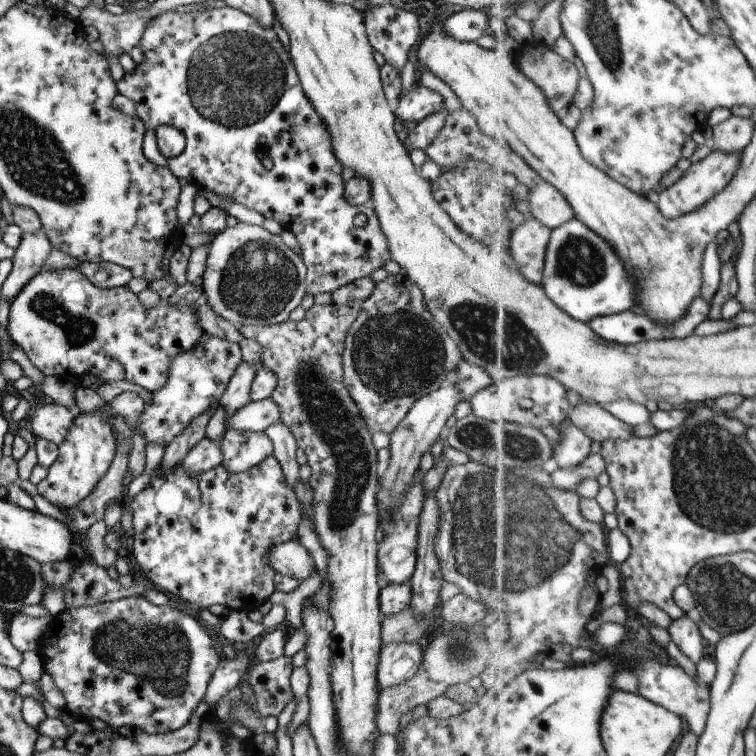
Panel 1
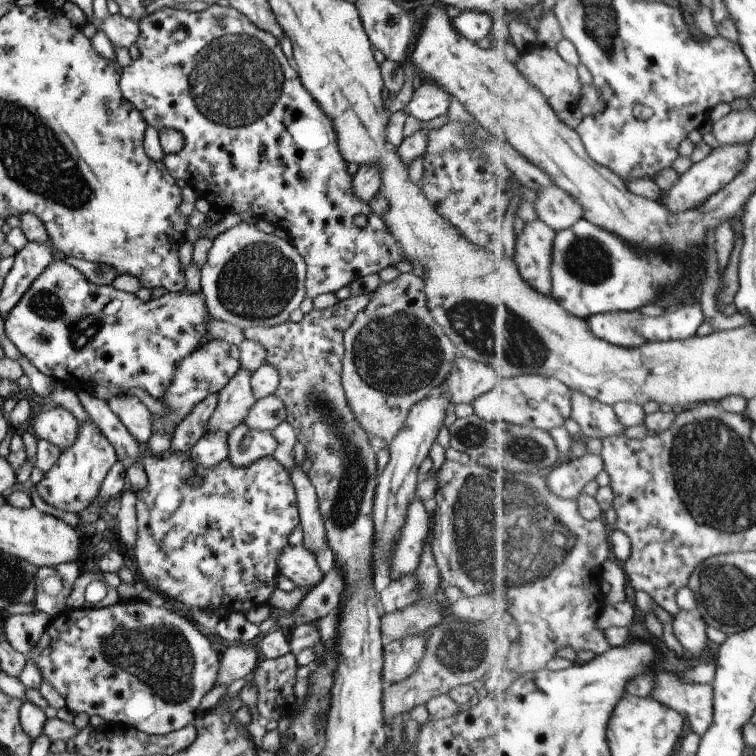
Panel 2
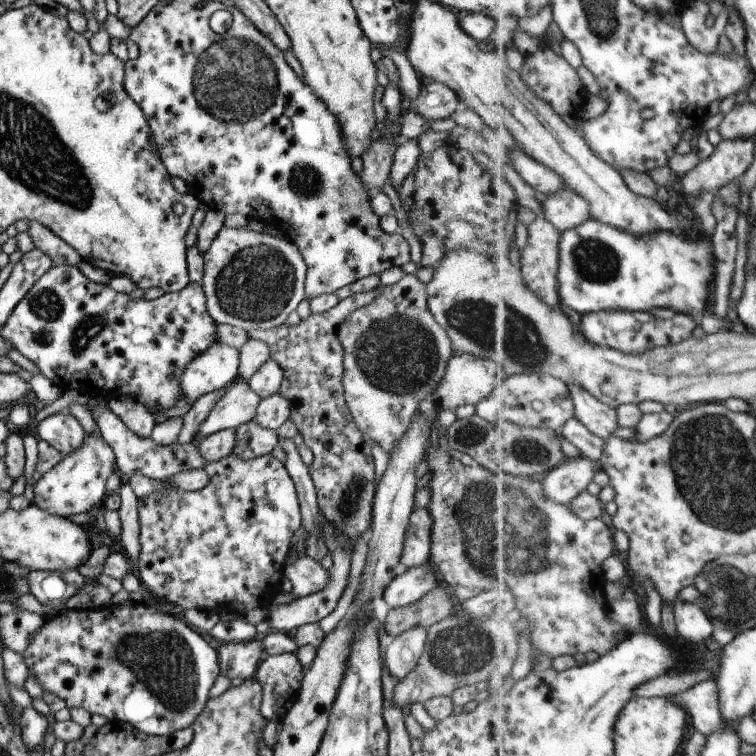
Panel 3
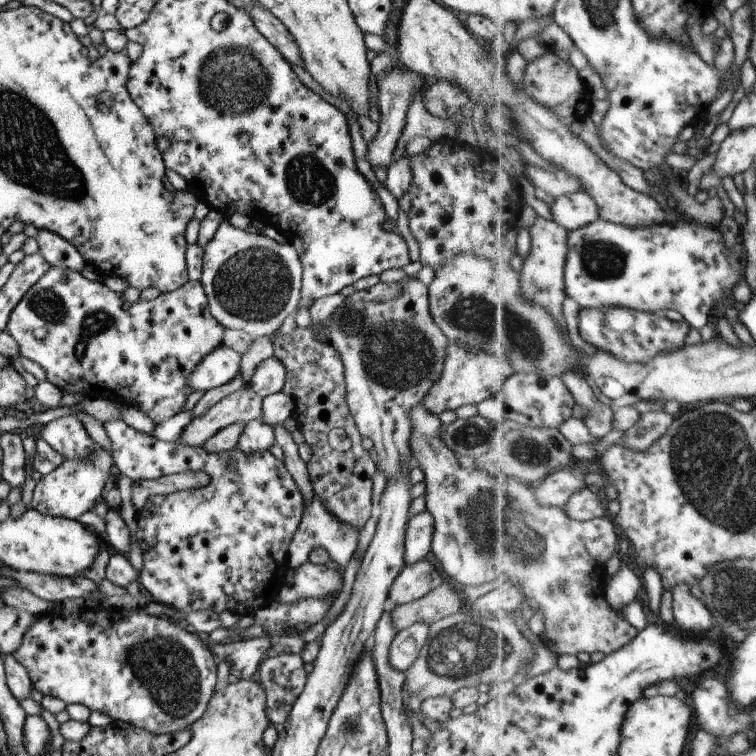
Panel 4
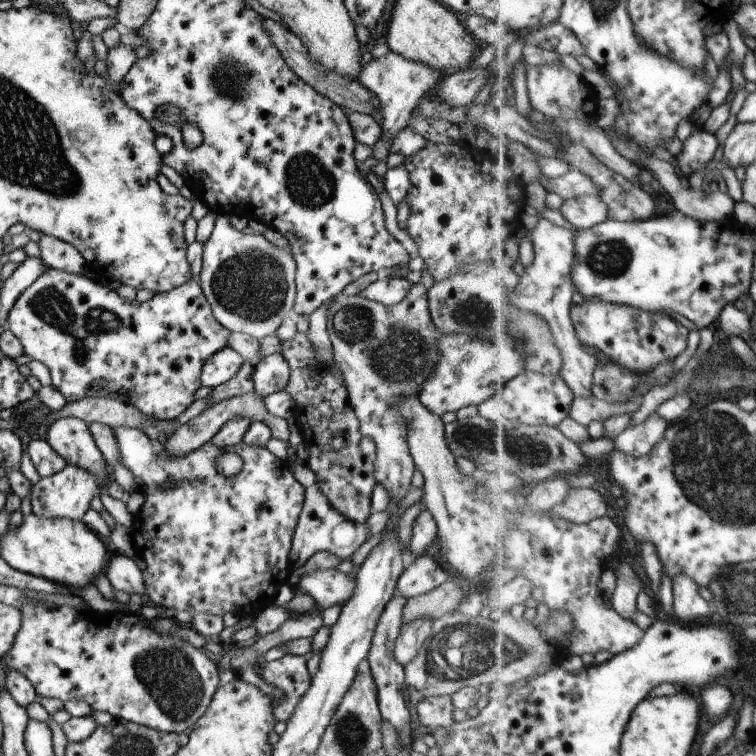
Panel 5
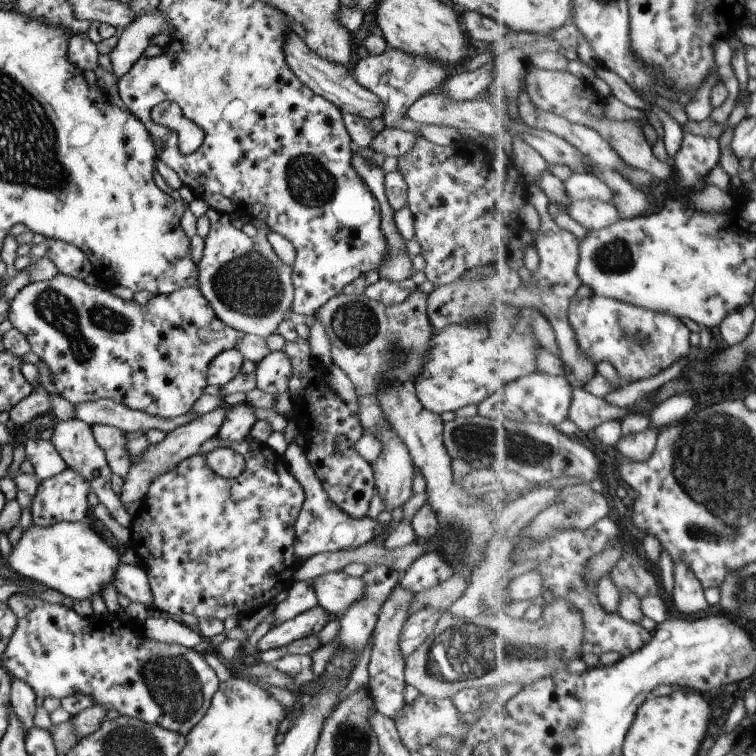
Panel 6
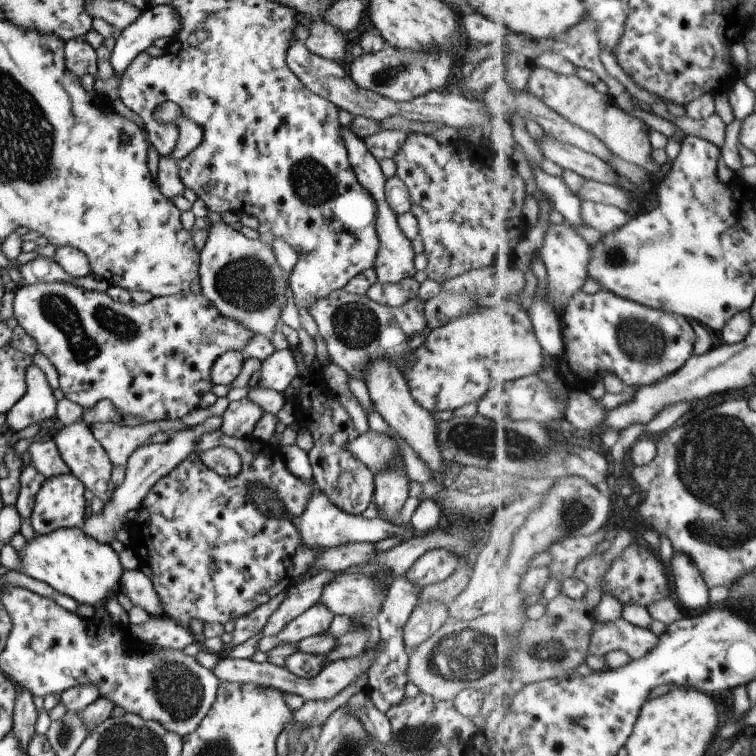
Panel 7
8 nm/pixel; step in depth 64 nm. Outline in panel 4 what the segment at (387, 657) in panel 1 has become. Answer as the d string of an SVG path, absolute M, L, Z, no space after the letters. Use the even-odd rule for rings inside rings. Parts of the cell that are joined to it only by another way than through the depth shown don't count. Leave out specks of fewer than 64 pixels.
M416 622L398 631L389 648L390 664L405 673L416 662L420 650L427 643L428 633L429 626L424 622Z

